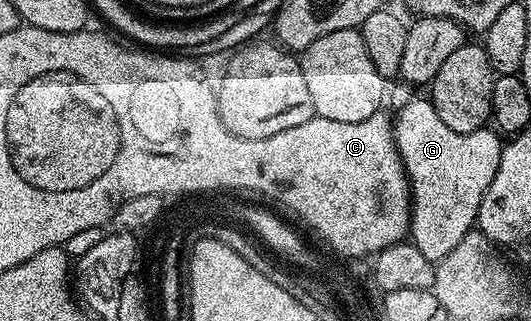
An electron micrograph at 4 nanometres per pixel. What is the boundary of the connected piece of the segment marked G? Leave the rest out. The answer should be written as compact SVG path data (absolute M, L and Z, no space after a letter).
M425 96L410 101L393 118L394 142L410 182L409 240L435 263L453 251L456 243L475 228L488 183L500 167L503 138L493 128L471 133L452 131L436 115L434 102Z

